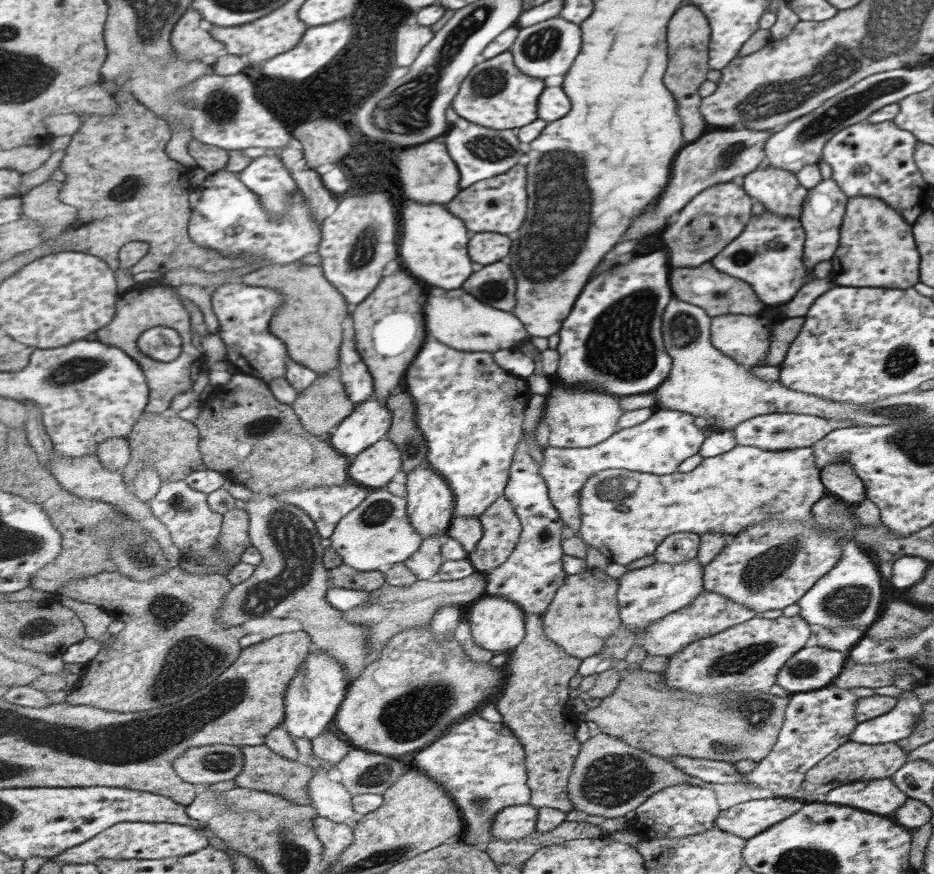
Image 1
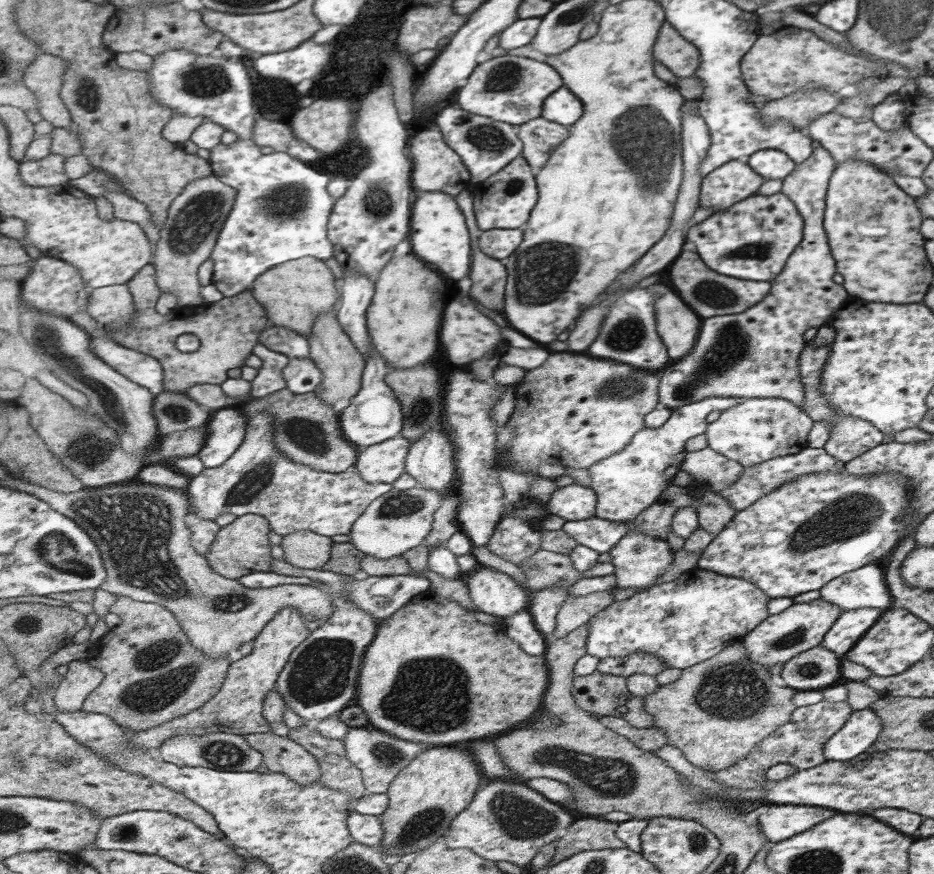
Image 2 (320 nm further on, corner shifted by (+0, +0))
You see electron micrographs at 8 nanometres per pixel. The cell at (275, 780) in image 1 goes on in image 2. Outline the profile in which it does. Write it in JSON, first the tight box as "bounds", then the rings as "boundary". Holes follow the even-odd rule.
{"bounds":[246,732,324,785],"boundary":[[[273,732],[246,735],[249,744],[263,753],[270,772],[288,774],[295,782],[308,785],[324,773],[317,757],[301,743]]]}

